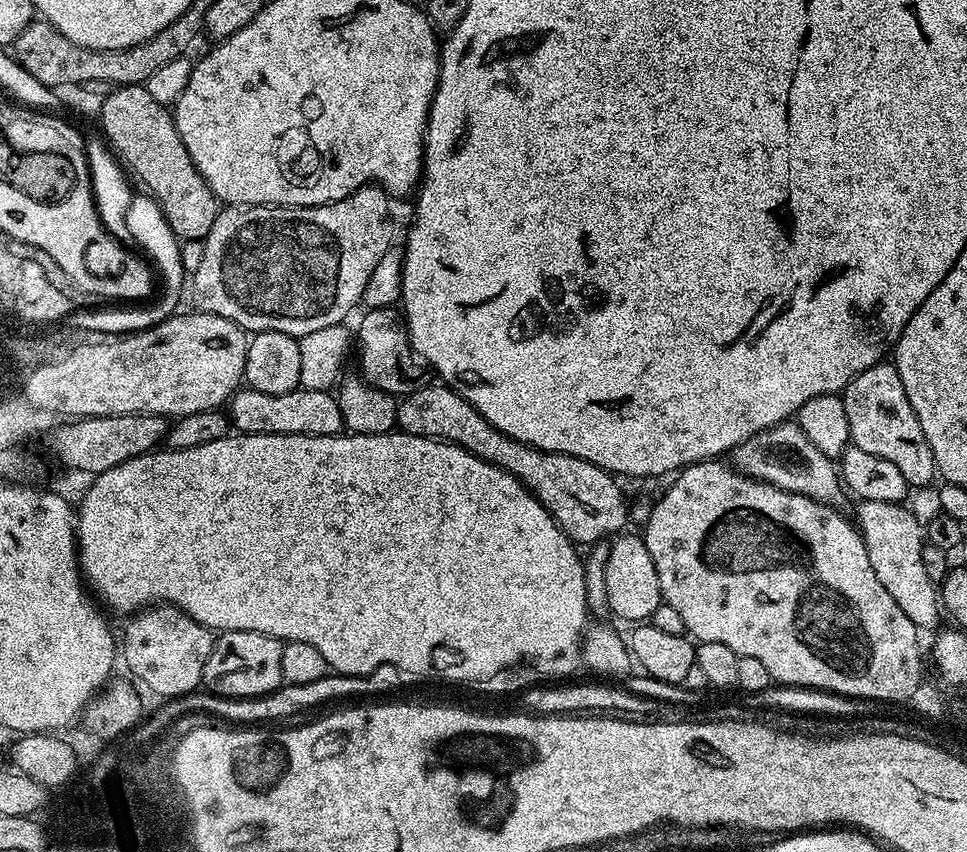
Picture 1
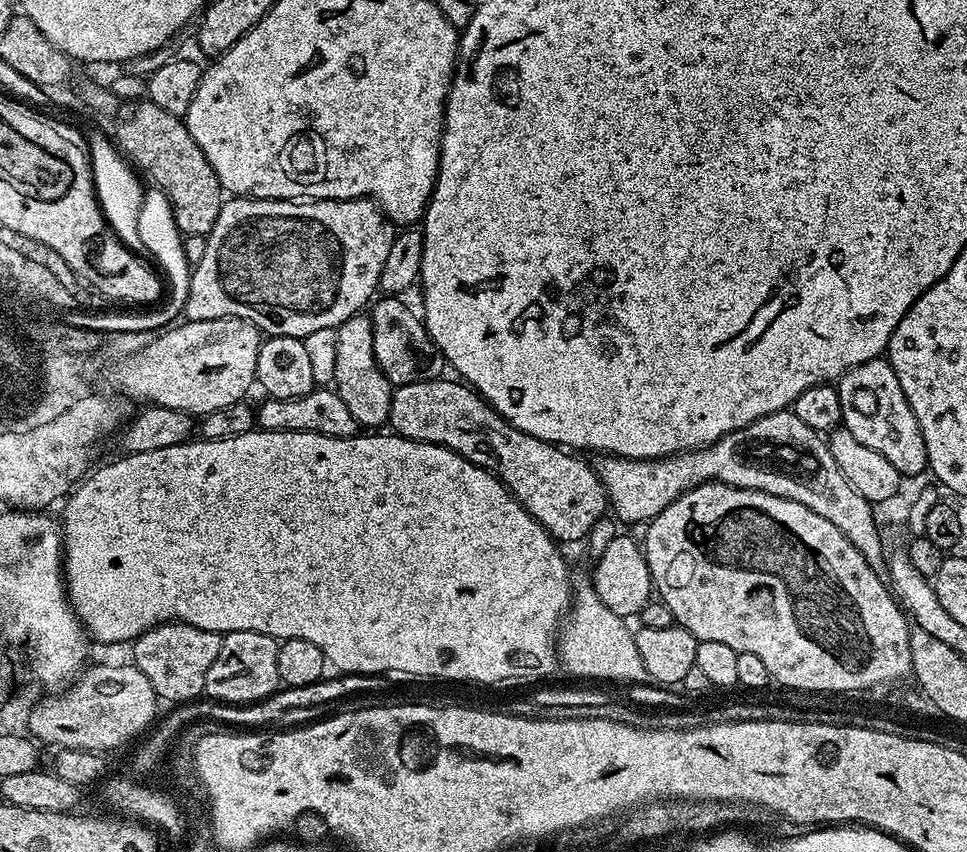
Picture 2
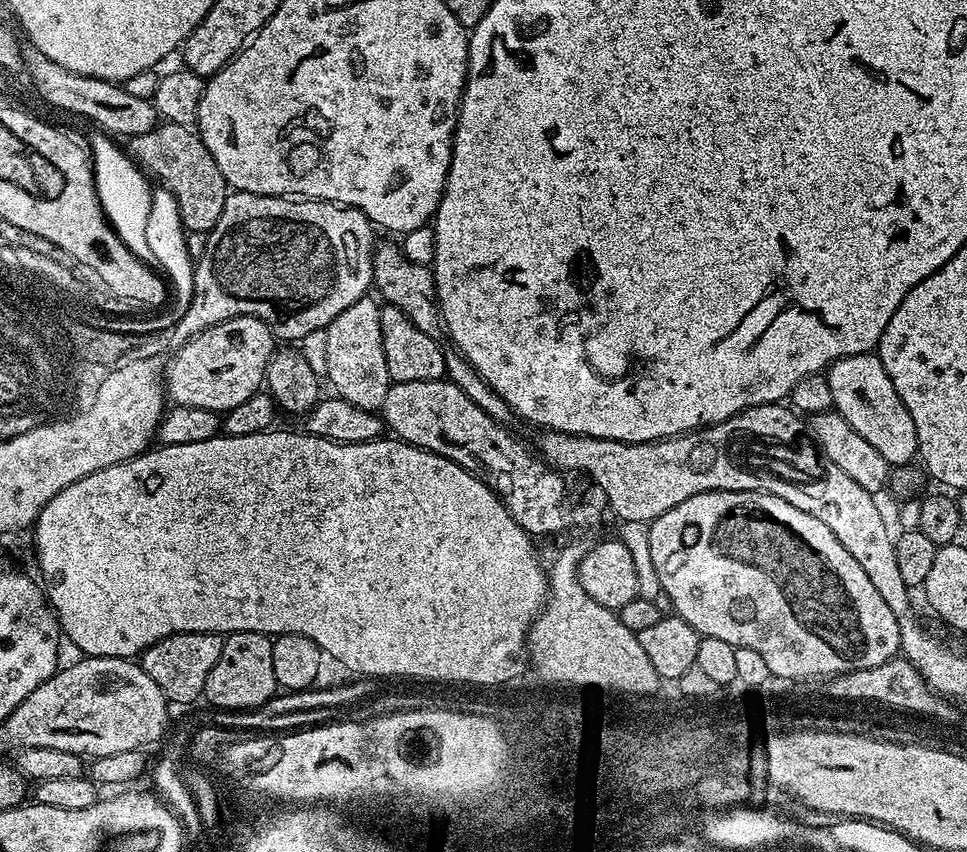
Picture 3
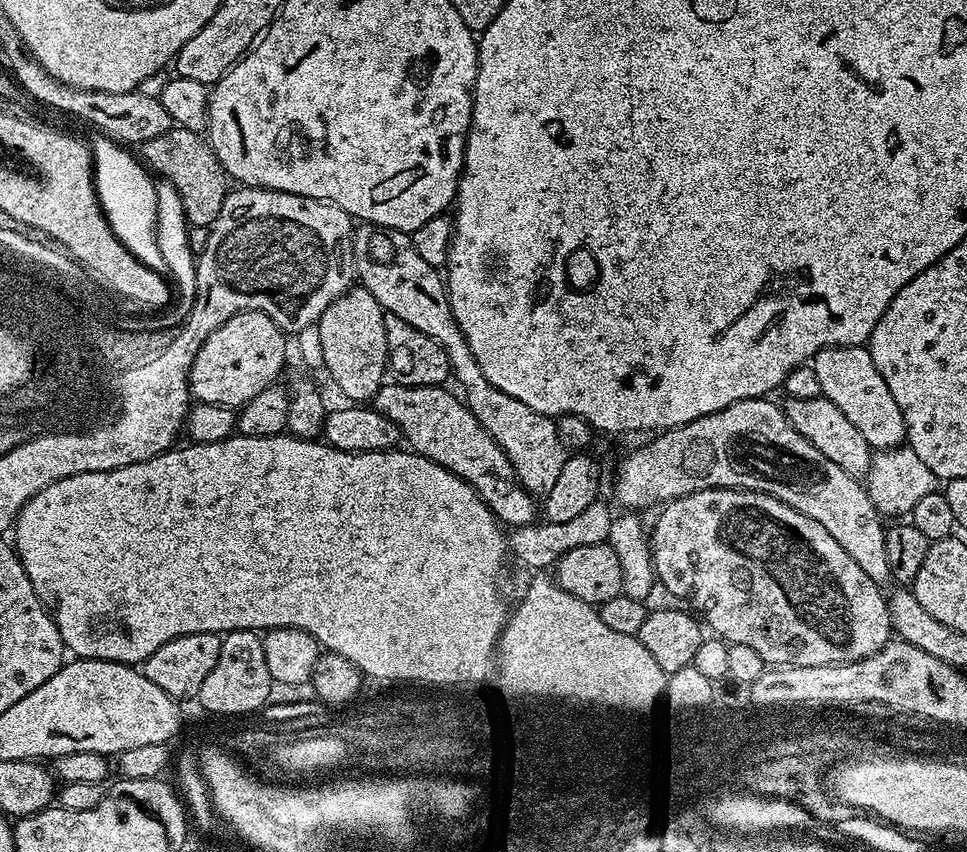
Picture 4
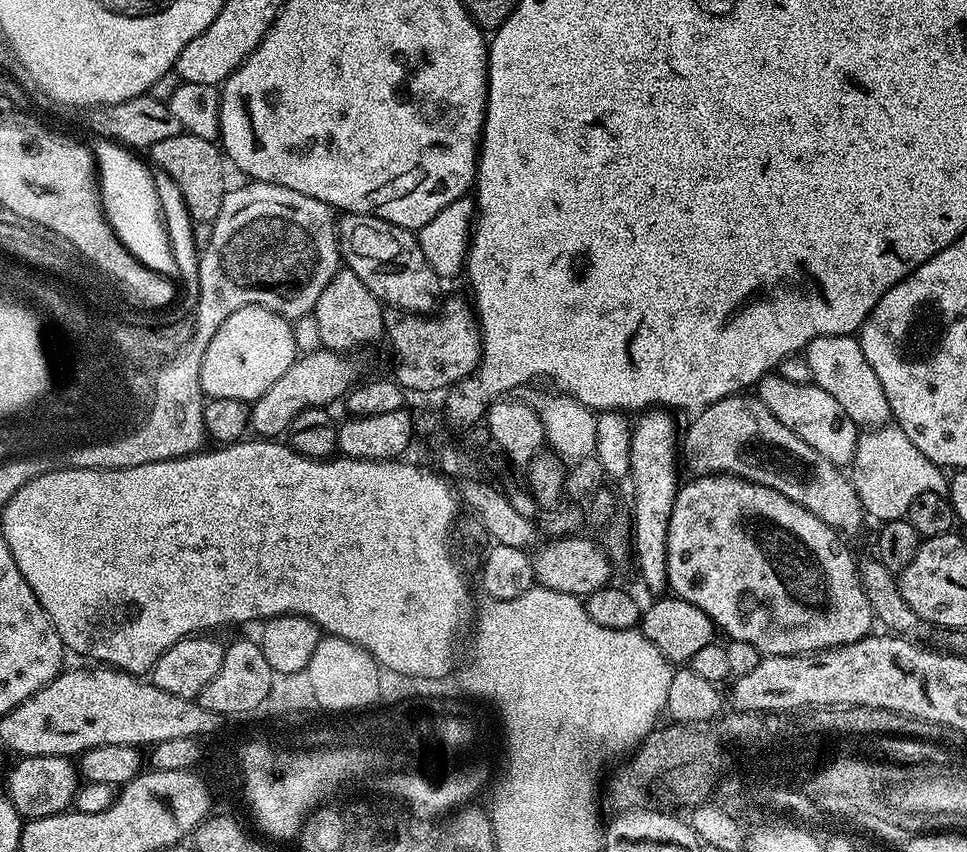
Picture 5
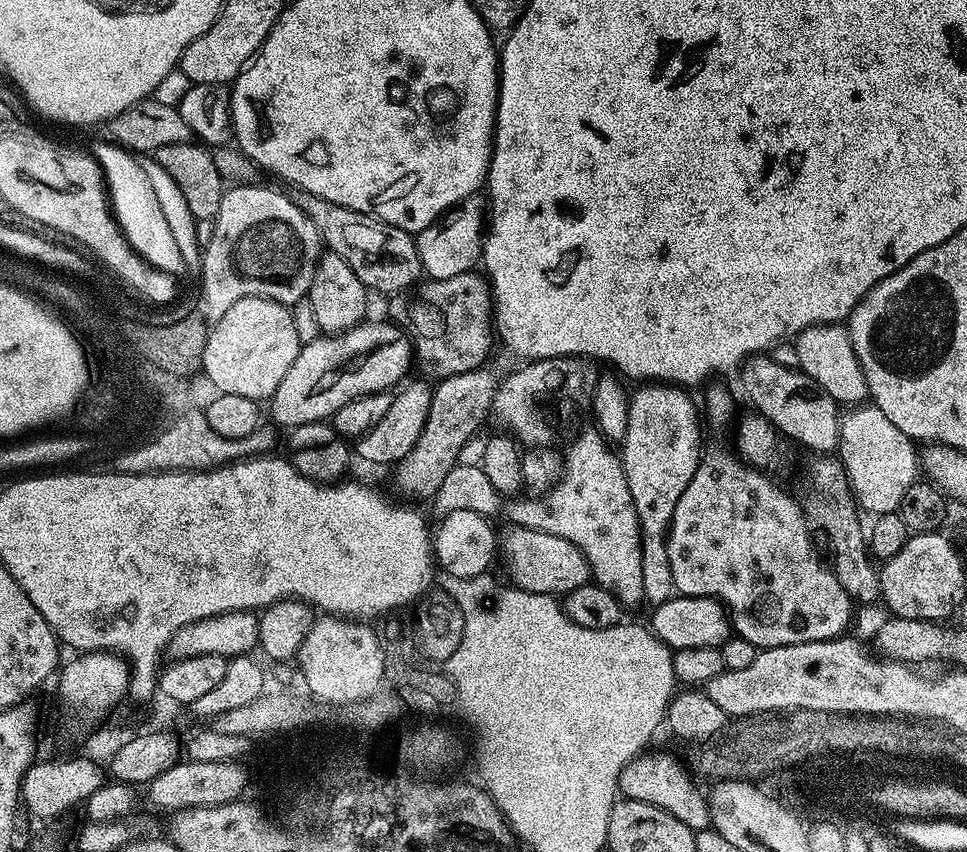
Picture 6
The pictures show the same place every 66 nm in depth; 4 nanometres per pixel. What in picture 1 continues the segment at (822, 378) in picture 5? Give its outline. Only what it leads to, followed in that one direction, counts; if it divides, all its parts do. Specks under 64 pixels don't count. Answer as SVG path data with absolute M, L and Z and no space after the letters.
M881 362L870 366L870 370L862 370L844 387L842 399L850 422L851 447L866 450L866 454L874 454L874 458L894 462L913 489L931 485L934 478L937 479L930 442L926 442L914 406L910 406L910 398L906 398L906 390L902 390L902 378L898 378L895 363Z

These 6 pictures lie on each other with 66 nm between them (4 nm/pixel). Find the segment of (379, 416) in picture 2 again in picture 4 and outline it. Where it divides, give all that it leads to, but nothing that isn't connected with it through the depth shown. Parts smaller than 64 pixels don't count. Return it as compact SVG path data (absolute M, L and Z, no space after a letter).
M353 286L334 298L316 321L322 338L323 371L332 375L336 388L348 402L368 402L386 382L388 347L386 346L385 311L363 286Z

